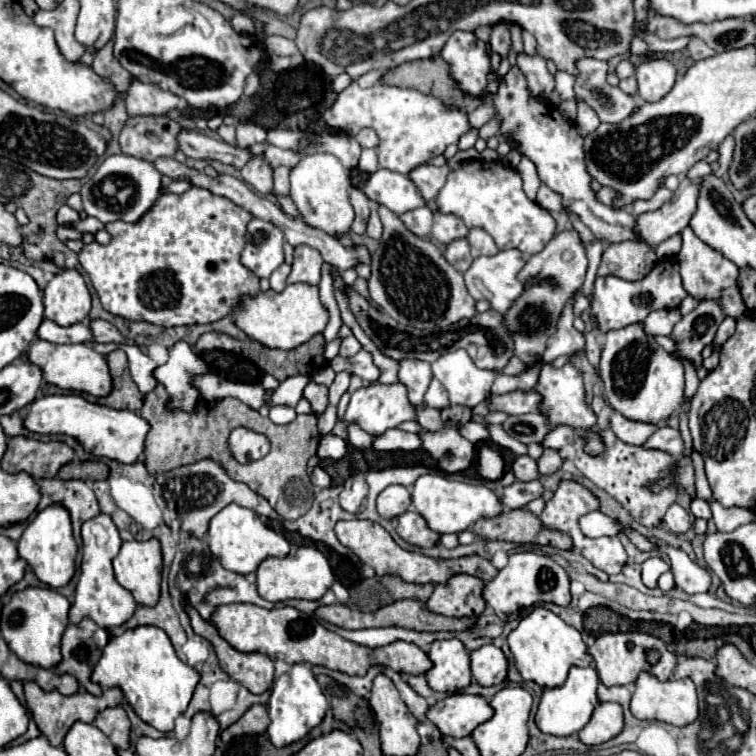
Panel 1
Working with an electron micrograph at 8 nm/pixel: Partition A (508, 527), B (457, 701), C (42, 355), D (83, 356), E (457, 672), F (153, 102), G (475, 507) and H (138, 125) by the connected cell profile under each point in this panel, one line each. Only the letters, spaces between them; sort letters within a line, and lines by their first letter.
A
B
C D
E
F
G
H

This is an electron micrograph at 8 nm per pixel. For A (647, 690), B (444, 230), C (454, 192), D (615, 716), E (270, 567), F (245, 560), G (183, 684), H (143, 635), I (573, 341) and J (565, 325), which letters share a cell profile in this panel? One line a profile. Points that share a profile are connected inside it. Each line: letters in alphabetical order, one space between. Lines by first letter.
A
B
C
D
E
F
G H
I J

